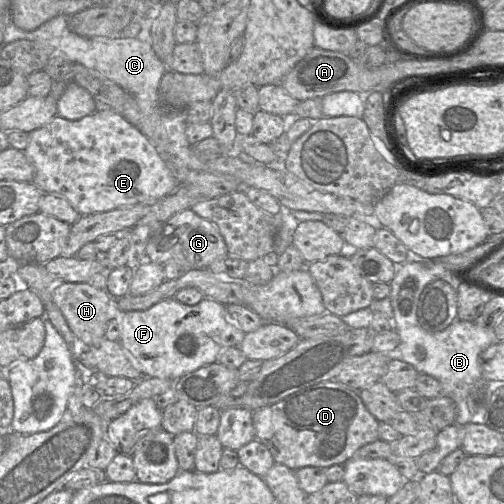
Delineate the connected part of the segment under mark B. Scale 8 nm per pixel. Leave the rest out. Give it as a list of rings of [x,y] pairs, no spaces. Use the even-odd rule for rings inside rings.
[[[410,258],[397,268],[395,277],[390,283],[389,299],[393,309],[392,324],[400,337],[397,353],[392,359],[400,359],[412,365],[420,374],[427,374],[436,378],[442,385],[443,395],[451,398],[457,407],[457,416],[454,424],[464,426],[474,418],[474,413],[469,407],[469,395],[473,392],[473,386],[482,379],[480,368],[480,355],[489,346],[495,343],[494,329],[487,330],[476,322],[462,321],[457,319],[446,329],[440,332],[427,332],[422,329],[417,319],[417,306],[423,289],[437,279],[452,279],[452,272],[444,269],[433,261]]]

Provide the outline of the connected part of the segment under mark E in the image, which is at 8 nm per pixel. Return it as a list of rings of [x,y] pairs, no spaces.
[[[99,109],[92,115],[74,121],[56,115],[48,124],[29,133],[29,143],[24,152],[34,167],[34,178],[32,183],[34,183],[42,193],[58,194],[66,198],[80,216],[107,212],[133,205],[151,205],[172,193],[179,185],[171,170],[162,160],[148,138],[122,116],[110,109]]]

